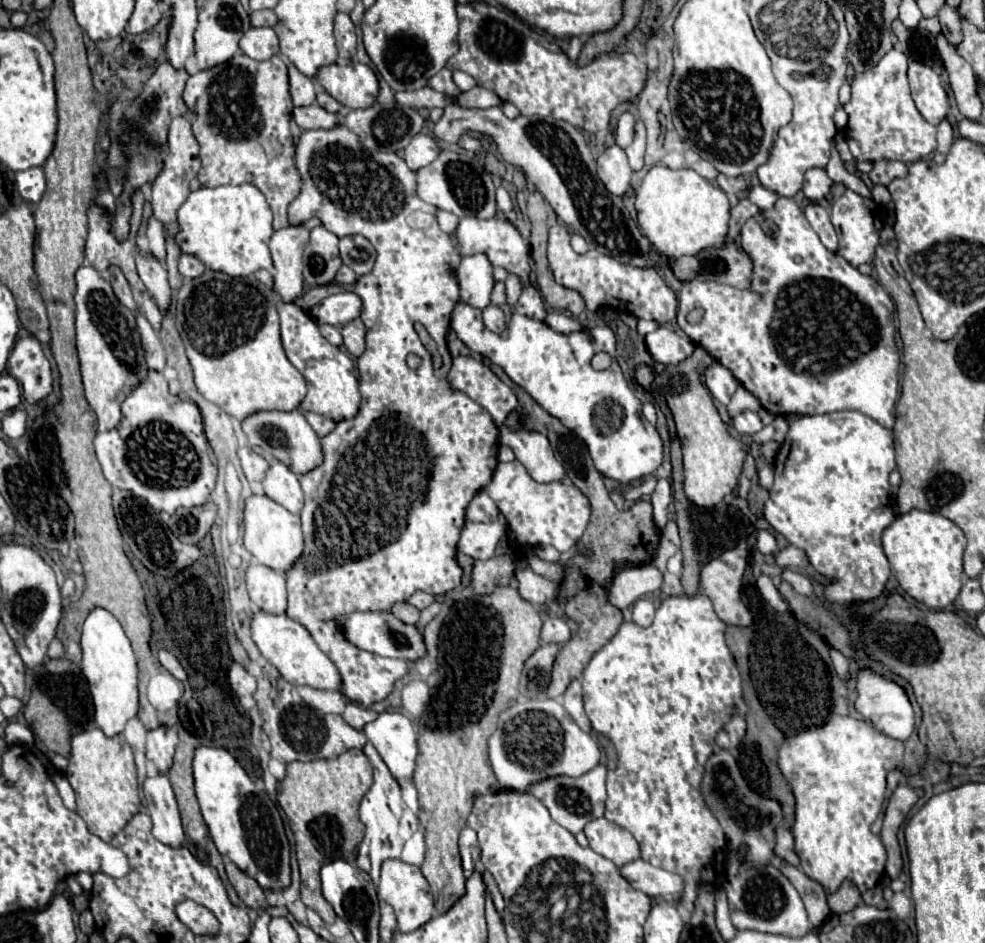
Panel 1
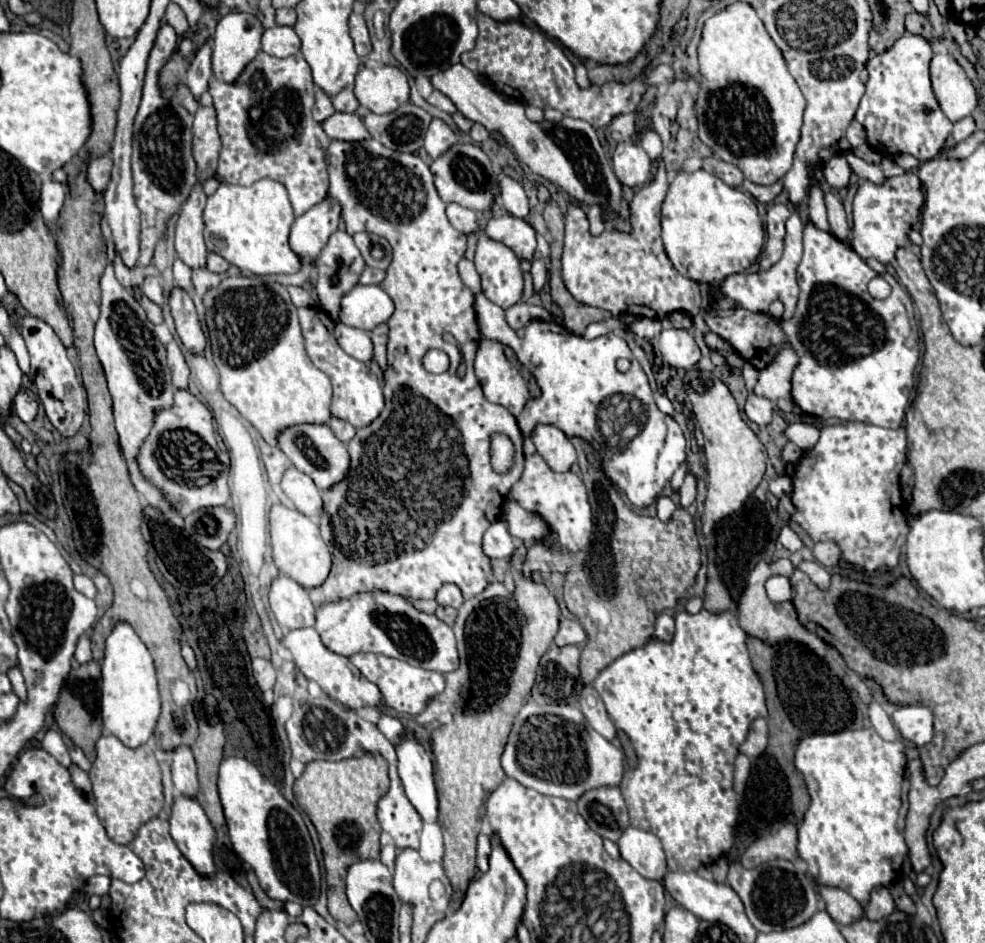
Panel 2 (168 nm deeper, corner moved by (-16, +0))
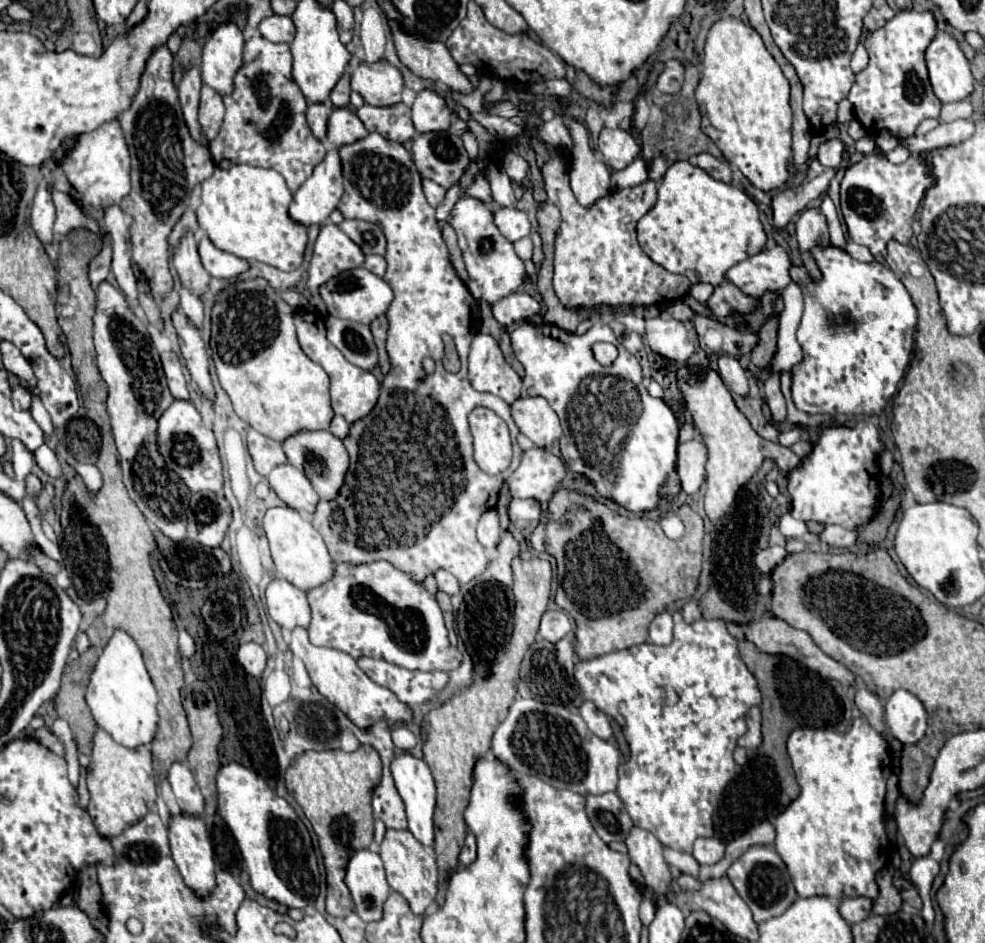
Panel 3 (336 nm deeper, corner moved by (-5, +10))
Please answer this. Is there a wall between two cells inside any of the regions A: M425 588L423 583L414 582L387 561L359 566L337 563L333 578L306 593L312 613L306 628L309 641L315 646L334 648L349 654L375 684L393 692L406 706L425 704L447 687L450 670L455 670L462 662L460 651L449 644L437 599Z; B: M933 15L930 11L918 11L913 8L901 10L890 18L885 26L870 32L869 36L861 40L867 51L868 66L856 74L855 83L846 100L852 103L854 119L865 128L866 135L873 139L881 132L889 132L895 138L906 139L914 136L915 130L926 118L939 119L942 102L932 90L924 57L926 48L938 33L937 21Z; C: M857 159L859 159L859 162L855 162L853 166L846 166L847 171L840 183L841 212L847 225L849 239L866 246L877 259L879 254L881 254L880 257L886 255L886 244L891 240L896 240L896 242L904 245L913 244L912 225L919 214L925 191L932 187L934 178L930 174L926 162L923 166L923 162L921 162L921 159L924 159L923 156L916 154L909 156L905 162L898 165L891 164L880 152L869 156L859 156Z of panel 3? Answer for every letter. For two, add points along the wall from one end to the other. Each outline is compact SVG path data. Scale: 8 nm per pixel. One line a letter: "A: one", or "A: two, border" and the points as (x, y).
A: two, border (356, 659), (365, 655), (385, 659), (408, 669), (444, 670), (448, 673)
B: one
C: one

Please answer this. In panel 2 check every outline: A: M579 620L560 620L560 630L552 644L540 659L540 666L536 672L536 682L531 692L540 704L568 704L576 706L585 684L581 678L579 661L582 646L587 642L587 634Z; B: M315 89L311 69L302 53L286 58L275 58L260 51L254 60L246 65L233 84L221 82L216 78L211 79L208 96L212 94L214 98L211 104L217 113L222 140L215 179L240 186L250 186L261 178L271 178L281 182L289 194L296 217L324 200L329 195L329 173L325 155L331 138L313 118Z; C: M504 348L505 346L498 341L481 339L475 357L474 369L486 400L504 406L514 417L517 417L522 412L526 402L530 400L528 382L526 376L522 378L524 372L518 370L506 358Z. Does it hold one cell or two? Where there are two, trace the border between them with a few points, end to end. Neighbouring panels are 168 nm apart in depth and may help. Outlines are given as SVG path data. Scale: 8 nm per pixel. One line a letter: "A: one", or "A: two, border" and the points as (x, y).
A: two, border (556, 645), (562, 647), (568, 644), (575, 644), (581, 647)
B: one
C: one

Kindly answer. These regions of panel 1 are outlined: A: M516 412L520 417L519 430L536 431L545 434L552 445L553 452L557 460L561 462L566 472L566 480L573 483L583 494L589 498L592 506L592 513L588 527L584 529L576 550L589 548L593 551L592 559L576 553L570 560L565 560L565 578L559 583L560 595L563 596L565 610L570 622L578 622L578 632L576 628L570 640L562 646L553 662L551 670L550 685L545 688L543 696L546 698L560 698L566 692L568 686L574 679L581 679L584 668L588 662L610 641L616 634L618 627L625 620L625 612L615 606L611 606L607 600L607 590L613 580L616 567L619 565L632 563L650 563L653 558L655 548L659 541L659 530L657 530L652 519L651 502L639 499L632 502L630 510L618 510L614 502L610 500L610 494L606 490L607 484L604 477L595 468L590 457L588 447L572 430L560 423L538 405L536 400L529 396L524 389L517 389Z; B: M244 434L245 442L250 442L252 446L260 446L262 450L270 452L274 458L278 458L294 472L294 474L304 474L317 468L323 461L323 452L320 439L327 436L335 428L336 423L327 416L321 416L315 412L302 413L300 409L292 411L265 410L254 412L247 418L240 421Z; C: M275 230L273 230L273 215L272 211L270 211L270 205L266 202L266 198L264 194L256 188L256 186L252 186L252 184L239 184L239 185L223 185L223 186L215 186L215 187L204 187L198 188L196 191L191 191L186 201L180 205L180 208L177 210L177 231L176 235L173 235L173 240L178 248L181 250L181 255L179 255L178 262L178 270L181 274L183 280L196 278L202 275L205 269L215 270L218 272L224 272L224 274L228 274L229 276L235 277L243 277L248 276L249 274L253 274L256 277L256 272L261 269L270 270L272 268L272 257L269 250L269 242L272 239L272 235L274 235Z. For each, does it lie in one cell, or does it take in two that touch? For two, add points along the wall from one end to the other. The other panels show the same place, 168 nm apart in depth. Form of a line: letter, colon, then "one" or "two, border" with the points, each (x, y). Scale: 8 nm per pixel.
A: one
B: two, border (304, 413), (303, 415), (307, 423), (319, 439)
C: two, border (181, 253), (193, 255), (205, 268)

